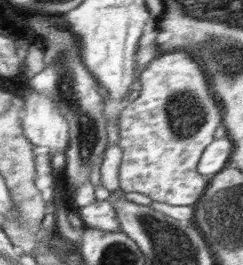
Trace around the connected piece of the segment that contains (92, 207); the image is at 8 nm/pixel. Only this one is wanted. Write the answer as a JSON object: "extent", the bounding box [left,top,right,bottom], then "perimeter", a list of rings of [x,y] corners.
{"extent":[80,200,123,232],"perimeter":[[[96,200],[80,209],[85,225],[99,228],[105,232],[121,232],[123,230],[119,211],[111,200]]]}

